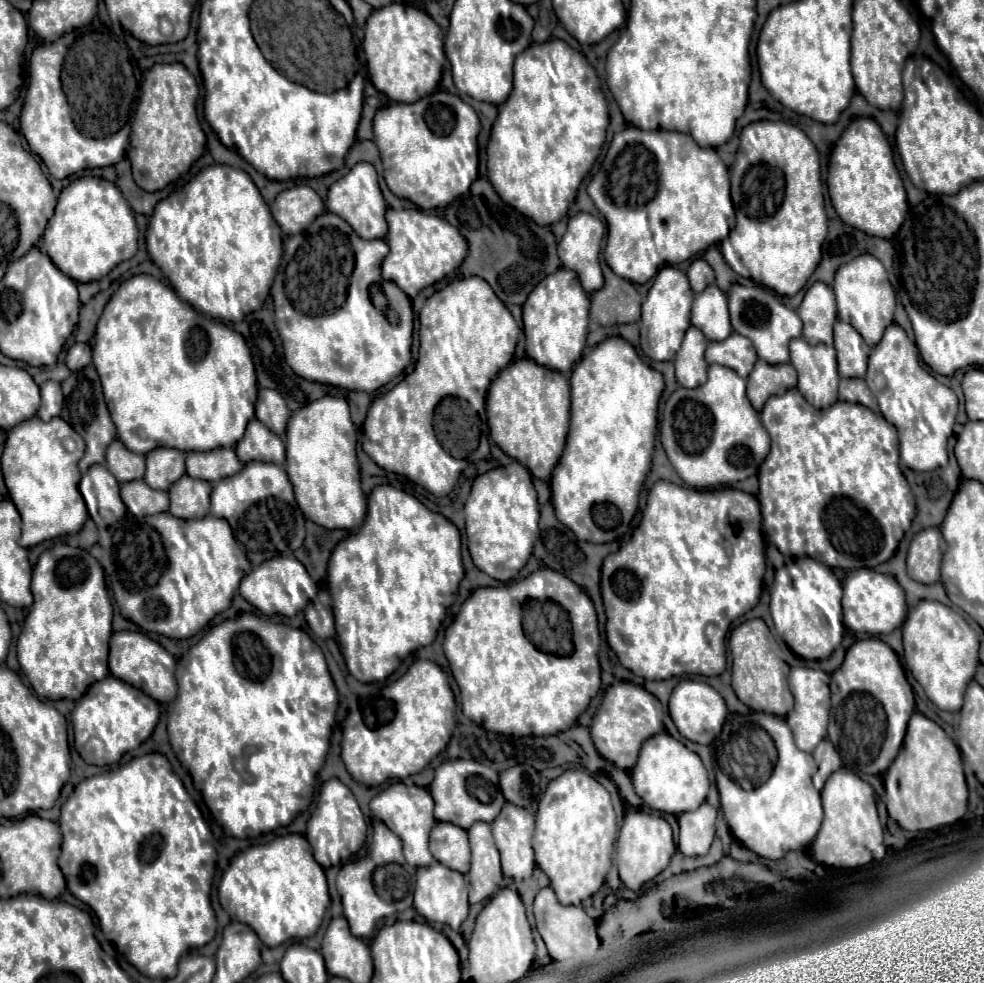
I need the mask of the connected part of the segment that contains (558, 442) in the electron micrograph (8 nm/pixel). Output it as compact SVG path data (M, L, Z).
M530 358L514 360L490 384L486 412L488 412L488 426L490 426L492 440L510 458L524 464L534 478L548 480L552 474L552 468L558 464L558 460L562 456L564 444L566 444L566 432L568 432L568 420L570 420L570 382L560 372L544 368Z

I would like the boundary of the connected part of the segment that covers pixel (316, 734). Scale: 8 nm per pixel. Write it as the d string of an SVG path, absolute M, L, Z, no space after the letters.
M240 614L234 620L226 620L218 626L214 626L208 634L202 636L202 640L192 646L186 654L181 656L176 667L176 681L178 685L178 695L175 701L164 706L168 712L168 736L170 736L170 746L174 754L178 756L180 764L190 772L194 786L202 792L206 806L208 806L214 820L224 828L228 836L236 838L258 838L266 832L272 832L280 826L288 826L302 810L308 808L314 796L314 782L316 774L322 768L326 754L330 748L330 736L336 723L335 716L338 708L338 690L332 676L328 672L324 654L318 644L312 642L312 638L296 628L284 626L284 624L270 624L256 614Z

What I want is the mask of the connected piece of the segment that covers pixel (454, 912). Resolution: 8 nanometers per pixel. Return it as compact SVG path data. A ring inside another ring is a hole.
M434 862L428 868L420 868L416 874L416 892L414 892L414 908L420 916L424 916L430 922L448 924L452 930L458 930L460 924L468 916L468 892L466 892L466 880L464 874L450 870L448 866Z

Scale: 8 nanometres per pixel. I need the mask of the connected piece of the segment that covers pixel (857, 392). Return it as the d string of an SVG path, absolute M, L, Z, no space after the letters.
M842 378L840 380L838 398L840 400L846 400L846 402L862 404L862 406L866 406L866 408L870 408L872 412L878 414L876 396L870 392L870 388L866 386L866 382L862 378Z

